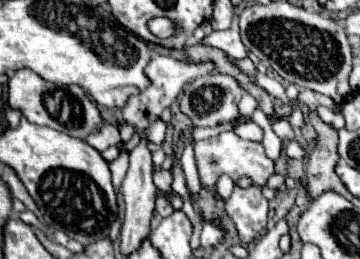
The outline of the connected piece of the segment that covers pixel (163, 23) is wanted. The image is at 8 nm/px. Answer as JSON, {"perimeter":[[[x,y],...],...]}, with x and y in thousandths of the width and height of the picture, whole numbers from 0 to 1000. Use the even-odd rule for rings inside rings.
{"perimeter":[[[431,69],[431,77],[419,77],[414,108],[419,108],[419,124],[431,124],[431,139],[447,139],[447,147],[481,139],[492,124],[486,93],[475,93],[464,69]]]}

